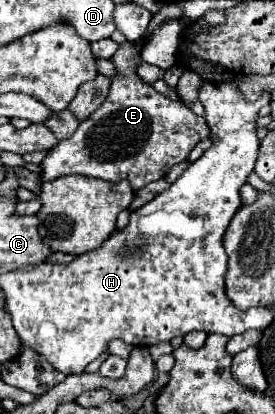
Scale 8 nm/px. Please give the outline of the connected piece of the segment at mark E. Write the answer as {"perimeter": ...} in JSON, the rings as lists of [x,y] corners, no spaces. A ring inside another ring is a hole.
{"perimeter":[[[130,41],[118,47],[112,61],[118,69],[118,77],[112,81],[106,103],[102,103],[86,123],[80,123],[70,139],[60,141],[50,149],[48,157],[42,161],[44,181],[78,173],[110,183],[126,179],[138,191],[144,185],[166,177],[172,165],[186,161],[194,145],[208,137],[210,131],[204,117],[194,115],[180,101],[172,101],[154,91],[136,75],[136,65],[142,59],[130,51]],[[122,137],[126,139],[126,145],[122,145]]]}

